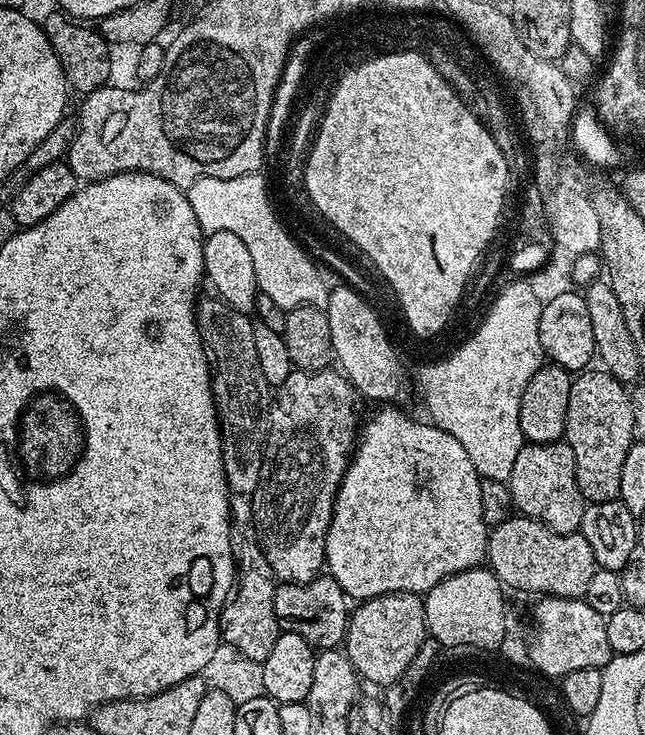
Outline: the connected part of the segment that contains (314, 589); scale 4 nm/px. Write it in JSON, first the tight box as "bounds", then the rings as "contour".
{"bounds":[274,574,350,649],"contour":[[[317,574],[313,580],[301,584],[281,583],[274,594],[274,614],[283,631],[306,638],[313,649],[340,648],[348,630],[350,600],[334,577]]]}

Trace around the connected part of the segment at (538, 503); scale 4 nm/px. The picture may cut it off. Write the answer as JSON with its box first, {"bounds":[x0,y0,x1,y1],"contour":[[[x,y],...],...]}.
{"bounds":[506,439,586,532],"contour":[[[563,439],[525,443],[506,483],[517,513],[542,522],[555,532],[580,531],[586,501],[578,490],[574,450],[570,450],[570,446]]]}

